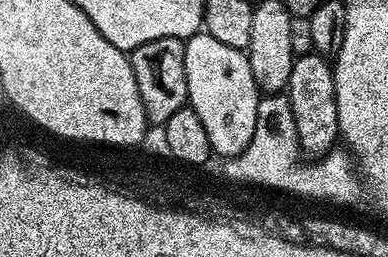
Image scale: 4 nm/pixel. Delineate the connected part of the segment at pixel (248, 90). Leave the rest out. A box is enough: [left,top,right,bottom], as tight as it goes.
[184,32,262,160]

